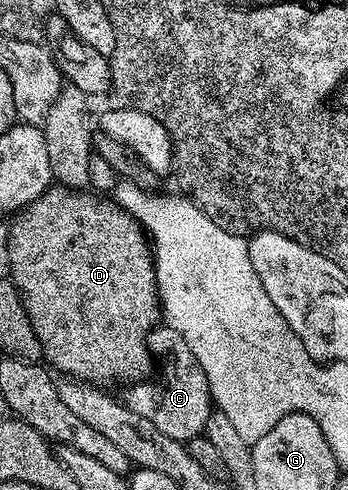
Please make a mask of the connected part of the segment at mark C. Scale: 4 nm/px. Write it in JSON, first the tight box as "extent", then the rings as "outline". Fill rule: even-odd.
{"extent":[123,324,215,443],"outline":[[[158,324],[149,332],[147,344],[159,371],[161,367],[161,374],[158,375],[157,381],[144,379],[130,384],[126,388],[129,390],[126,391],[125,397],[123,396],[124,404],[128,405],[131,411],[135,411],[135,415],[147,419],[147,423],[152,423],[171,439],[188,443],[193,437],[202,436],[207,419],[215,409],[203,367],[199,367],[195,355],[191,355],[191,347],[183,343],[183,335],[179,335],[179,331],[175,331],[170,325]]]}

